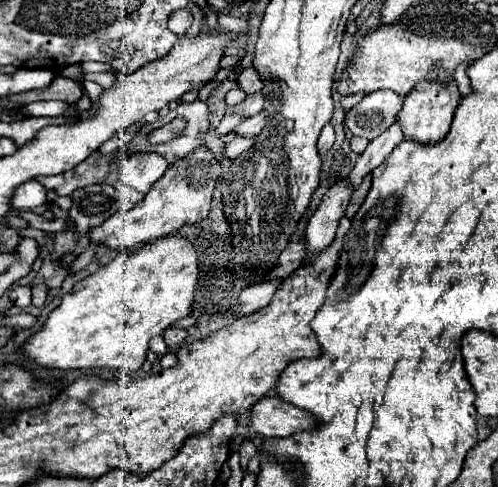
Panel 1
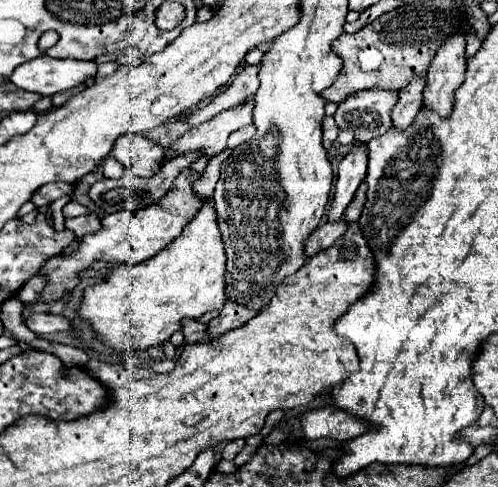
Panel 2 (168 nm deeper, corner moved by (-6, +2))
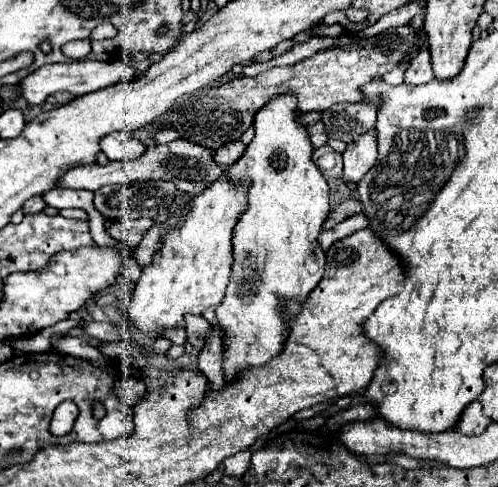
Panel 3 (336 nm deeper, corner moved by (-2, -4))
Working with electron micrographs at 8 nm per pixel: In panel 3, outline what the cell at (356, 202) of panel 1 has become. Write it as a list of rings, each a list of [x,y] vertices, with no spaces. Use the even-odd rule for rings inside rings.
[[[349,198],[349,200],[341,202],[341,204],[339,204],[331,214],[329,214],[329,218],[325,220],[323,228],[325,228],[325,230],[329,230],[329,228],[333,228],[335,224],[343,222],[345,218],[349,218],[349,216],[353,216],[353,214],[361,214],[361,204],[359,204],[359,200]]]

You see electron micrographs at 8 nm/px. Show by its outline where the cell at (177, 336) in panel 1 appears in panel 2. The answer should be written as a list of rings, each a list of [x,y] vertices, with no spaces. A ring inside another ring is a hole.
[[[195,318],[185,320],[185,324],[183,324],[185,342],[189,342],[189,344],[199,344],[199,342],[203,342],[205,330],[207,330],[207,324],[203,324],[201,320],[195,320]]]

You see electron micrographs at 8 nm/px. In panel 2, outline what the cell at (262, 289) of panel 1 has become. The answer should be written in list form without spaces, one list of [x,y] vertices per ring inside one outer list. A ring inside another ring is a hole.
[[[227,300],[223,310],[219,312],[217,318],[213,318],[207,326],[207,342],[215,342],[219,340],[225,332],[241,328],[243,324],[247,324],[251,318],[255,316],[253,310],[245,308],[245,306],[235,306],[235,302]]]

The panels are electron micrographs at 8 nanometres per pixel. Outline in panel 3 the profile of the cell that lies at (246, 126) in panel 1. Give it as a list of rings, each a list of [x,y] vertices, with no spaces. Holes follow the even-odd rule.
[[[235,140],[235,144],[223,144],[221,148],[217,148],[213,160],[215,160],[221,168],[225,168],[225,166],[237,162],[243,152],[245,152],[245,144],[243,144],[241,140]]]

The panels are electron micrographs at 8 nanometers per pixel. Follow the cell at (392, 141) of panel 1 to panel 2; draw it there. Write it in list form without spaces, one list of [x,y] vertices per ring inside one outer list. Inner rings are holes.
[[[417,76],[403,90],[399,90],[399,102],[393,108],[393,126],[397,130],[407,128],[413,122],[415,114],[421,110],[425,86],[427,86],[427,78]]]

